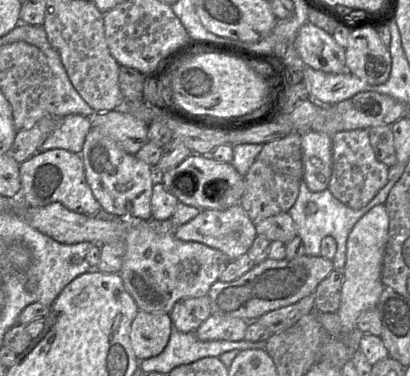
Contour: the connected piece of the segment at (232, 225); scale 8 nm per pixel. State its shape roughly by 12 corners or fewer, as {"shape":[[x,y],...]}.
{"shape":[[240,205],[206,209],[174,229],[236,260],[257,236]]}

